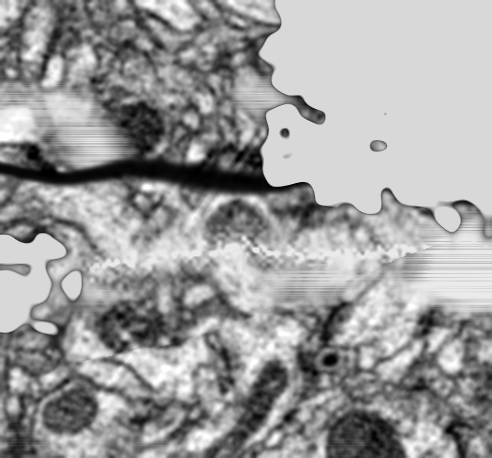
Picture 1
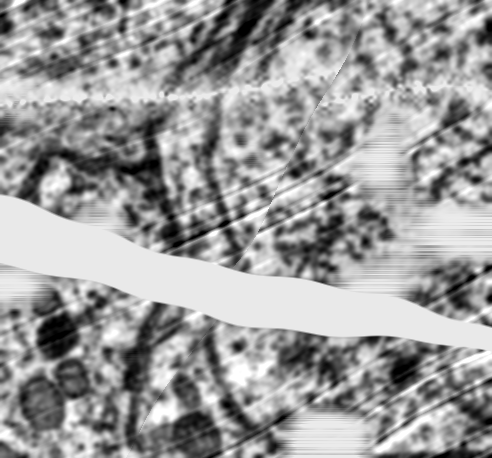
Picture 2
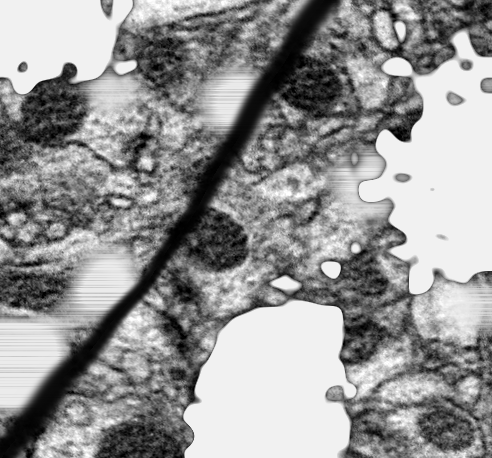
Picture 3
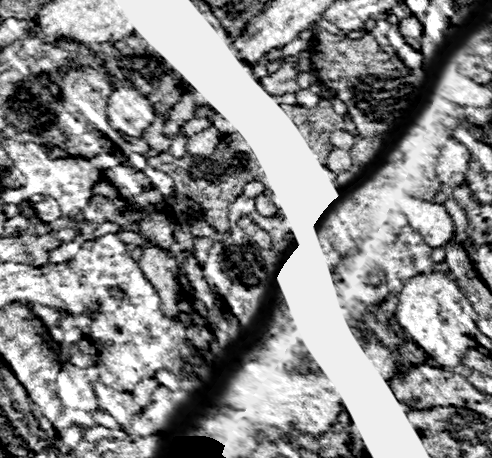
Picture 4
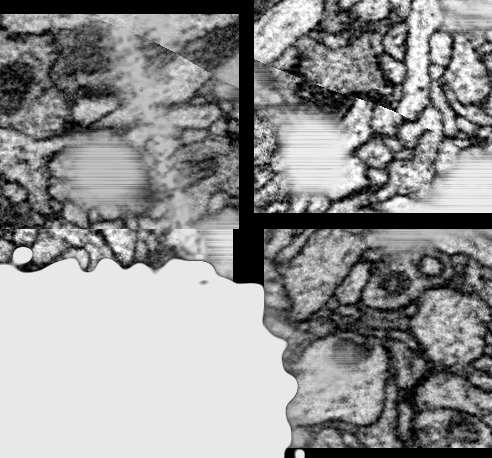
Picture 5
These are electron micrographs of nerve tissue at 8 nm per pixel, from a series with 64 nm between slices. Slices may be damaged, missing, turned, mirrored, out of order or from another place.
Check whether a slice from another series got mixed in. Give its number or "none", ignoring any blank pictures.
2

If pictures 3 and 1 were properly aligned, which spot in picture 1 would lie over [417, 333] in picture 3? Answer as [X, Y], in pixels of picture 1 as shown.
[69, 319]

